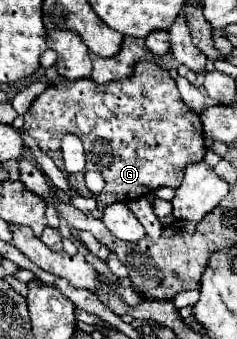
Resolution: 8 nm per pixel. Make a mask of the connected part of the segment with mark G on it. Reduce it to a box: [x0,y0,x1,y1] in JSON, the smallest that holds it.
[24,62,206,212]

